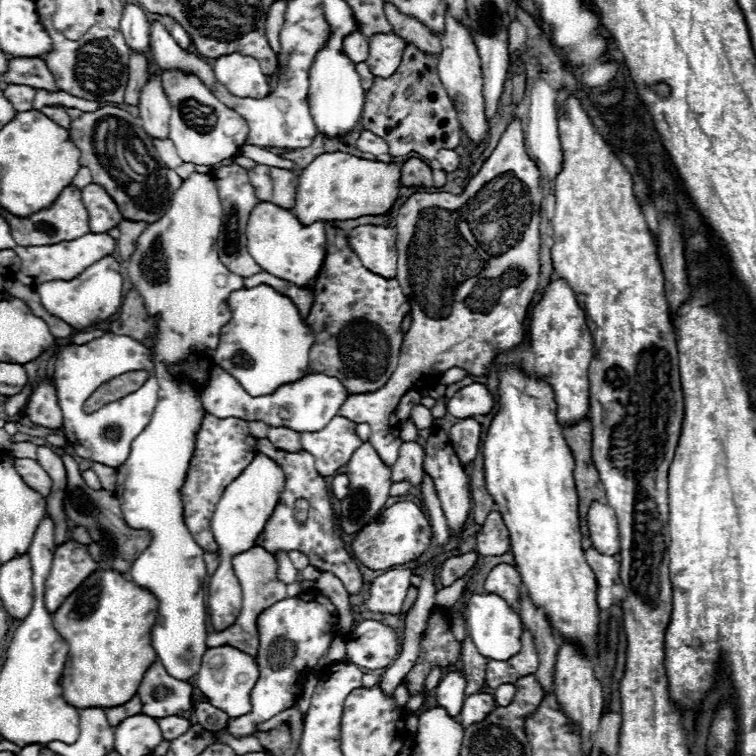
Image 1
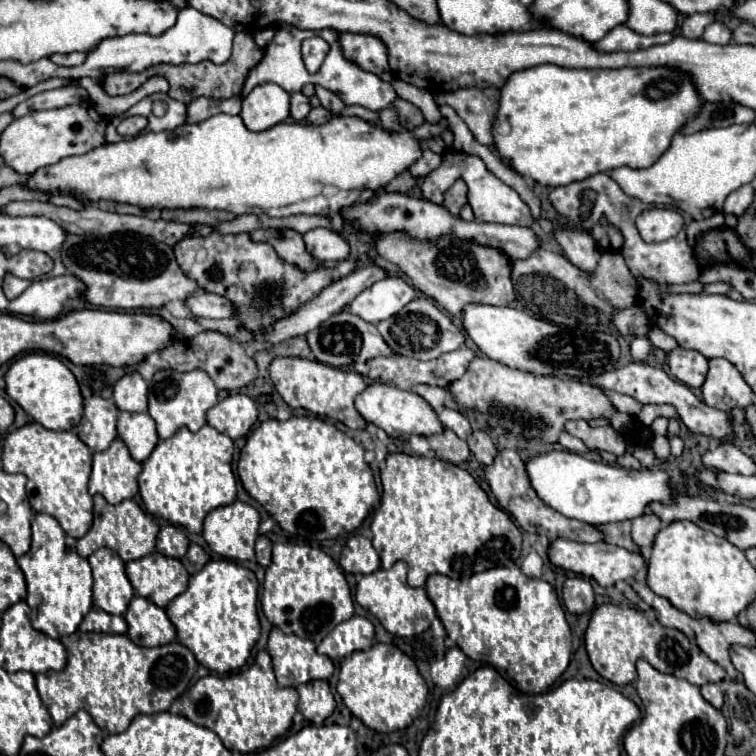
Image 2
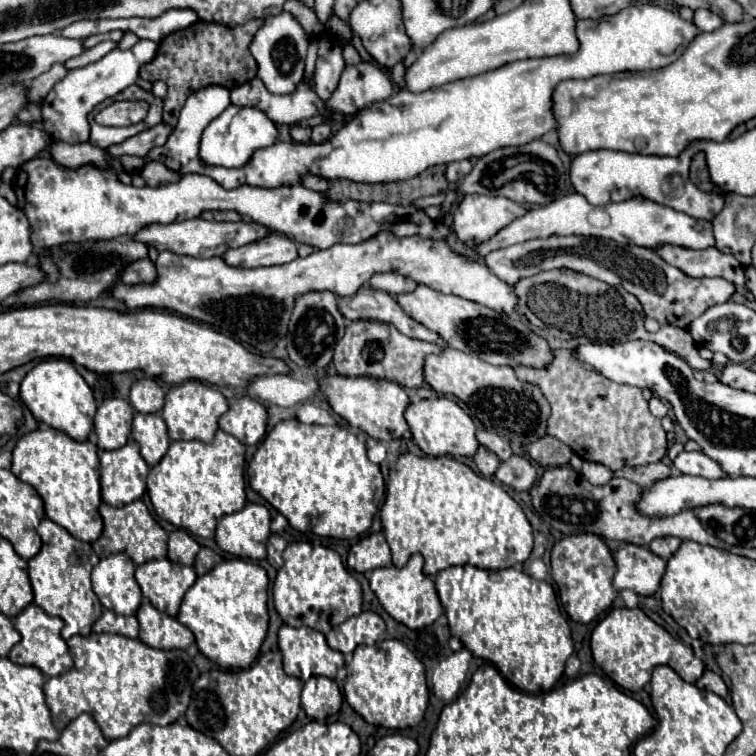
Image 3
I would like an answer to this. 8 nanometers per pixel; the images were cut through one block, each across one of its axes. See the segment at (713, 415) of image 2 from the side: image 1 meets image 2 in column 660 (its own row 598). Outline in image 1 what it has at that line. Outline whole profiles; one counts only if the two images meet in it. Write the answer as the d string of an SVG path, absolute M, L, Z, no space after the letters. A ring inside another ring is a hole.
M392 568L374 578L370 582L370 596L366 606L380 614L400 614L406 592L412 586L410 576L412 570L408 568Z

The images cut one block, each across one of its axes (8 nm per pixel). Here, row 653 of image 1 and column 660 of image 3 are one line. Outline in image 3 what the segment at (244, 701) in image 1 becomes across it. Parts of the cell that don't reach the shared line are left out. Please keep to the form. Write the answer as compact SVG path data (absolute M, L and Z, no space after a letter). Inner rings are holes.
M574 192L564 198L558 198L556 202L550 202L548 206L540 206L534 210L528 210L522 218L514 220L500 232L496 232L492 238L478 242L472 246L472 252L476 256L486 256L492 250L506 248L524 240L532 238L548 238L552 234L582 234L582 236L596 236L596 238L608 238L618 244L636 244L644 248L656 248L660 244L674 244L684 246L690 250L704 250L714 246L712 236L712 224L708 220L696 220L684 212L676 212L668 206L660 206L648 198L630 198L626 202L612 202L604 206L592 206L582 194Z

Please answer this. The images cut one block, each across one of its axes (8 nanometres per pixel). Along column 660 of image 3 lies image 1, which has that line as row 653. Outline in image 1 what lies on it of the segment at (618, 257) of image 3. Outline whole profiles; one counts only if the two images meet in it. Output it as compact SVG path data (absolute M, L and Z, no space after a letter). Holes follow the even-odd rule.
M304 592L296 598L284 598L282 602L276 602L274 606L266 608L258 616L260 648L256 664L260 668L260 678L256 680L254 690L250 694L252 712L242 718L230 720L226 724L226 732L230 732L236 738L252 736L254 726L258 726L258 722L266 722L274 714L280 714L282 710L294 706L296 700L300 698L308 672L318 666L320 656L326 654L332 642L330 632L336 622L338 622L336 606L330 602L328 596L320 592Z

